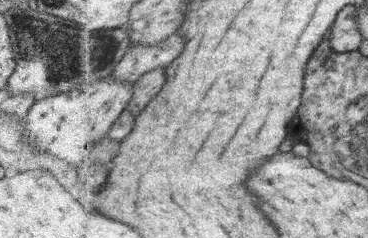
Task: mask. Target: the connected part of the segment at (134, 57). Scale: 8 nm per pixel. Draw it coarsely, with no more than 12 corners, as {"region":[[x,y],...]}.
{"region":[[176,32],[156,46],[131,46],[112,75],[136,82],[184,52]]}

